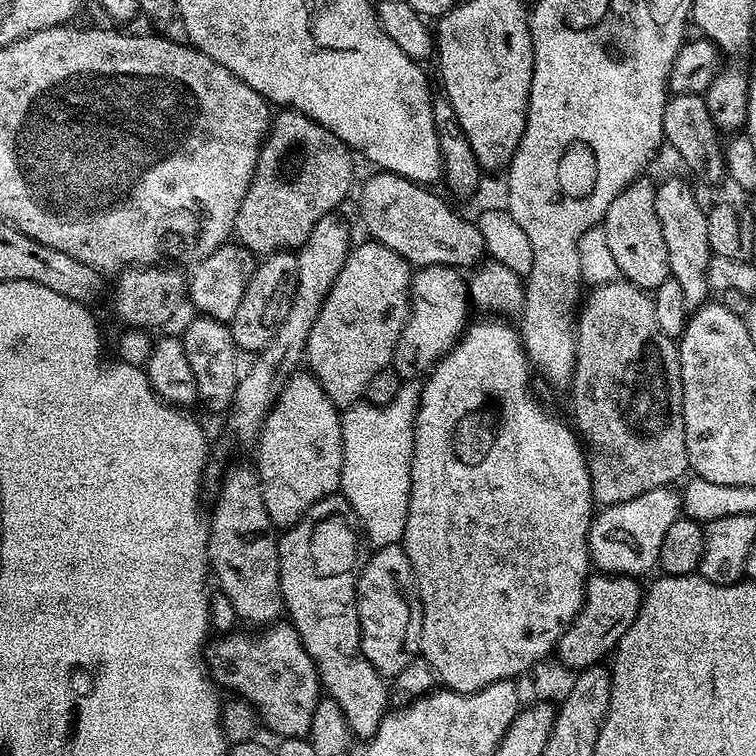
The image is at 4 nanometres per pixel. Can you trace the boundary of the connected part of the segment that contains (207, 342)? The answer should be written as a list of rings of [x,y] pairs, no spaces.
[[[197,315],[182,331],[186,358],[194,374],[196,395],[199,403],[205,404],[212,412],[227,413],[234,402],[236,387],[240,385],[241,369],[236,369],[238,349],[232,337],[231,327],[223,320]]]

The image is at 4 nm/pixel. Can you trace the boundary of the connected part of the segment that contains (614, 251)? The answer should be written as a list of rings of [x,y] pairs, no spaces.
[[[648,178],[635,180],[606,210],[602,227],[605,232],[611,257],[617,262],[617,270],[623,279],[638,288],[655,290],[662,282],[670,279],[666,241],[662,239],[662,222],[658,222],[658,210],[654,210],[656,184]]]

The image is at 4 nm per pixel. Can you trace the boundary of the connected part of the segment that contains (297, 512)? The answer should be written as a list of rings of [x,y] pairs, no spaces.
[[[297,370],[293,372],[292,377],[284,384],[284,389],[280,391],[276,404],[268,412],[268,416],[264,420],[264,424],[260,428],[260,435],[254,441],[256,447],[256,461],[254,467],[260,477],[260,489],[262,490],[262,498],[266,502],[266,514],[270,514],[270,522],[280,530],[287,530],[293,524],[297,524],[302,517],[310,510],[312,504],[317,504],[322,498],[333,495],[340,487],[340,475],[342,474],[342,462],[344,461],[344,435],[340,429],[341,413],[335,404],[326,394],[326,390],[322,390],[322,386],[316,380],[316,377],[307,370]]]

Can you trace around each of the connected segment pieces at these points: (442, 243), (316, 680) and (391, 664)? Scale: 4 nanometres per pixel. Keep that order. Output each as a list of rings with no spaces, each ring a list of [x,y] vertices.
[[[376,170],[373,173],[373,176],[360,188],[360,220],[375,243],[394,250],[408,261],[409,265],[417,269],[451,265],[457,270],[465,270],[464,268],[471,269],[479,265],[485,259],[482,235],[479,234],[479,230],[471,219],[463,220],[442,197],[435,196],[432,190],[423,184],[416,184],[393,172]]]
[[[273,622],[263,630],[233,630],[227,635],[217,635],[207,645],[206,656],[210,675],[221,689],[229,688],[241,700],[250,701],[260,715],[263,727],[277,732],[277,737],[307,737],[310,730],[315,707],[322,697],[320,675],[306,650],[300,636],[288,622]]]
[[[391,544],[385,548],[377,548],[373,556],[363,561],[360,577],[356,583],[356,605],[360,619],[360,652],[378,670],[380,675],[391,678],[398,670],[406,667],[406,662],[417,659],[422,638],[422,606],[420,594],[416,590],[416,575],[412,572],[412,563],[408,561],[400,544]]]

